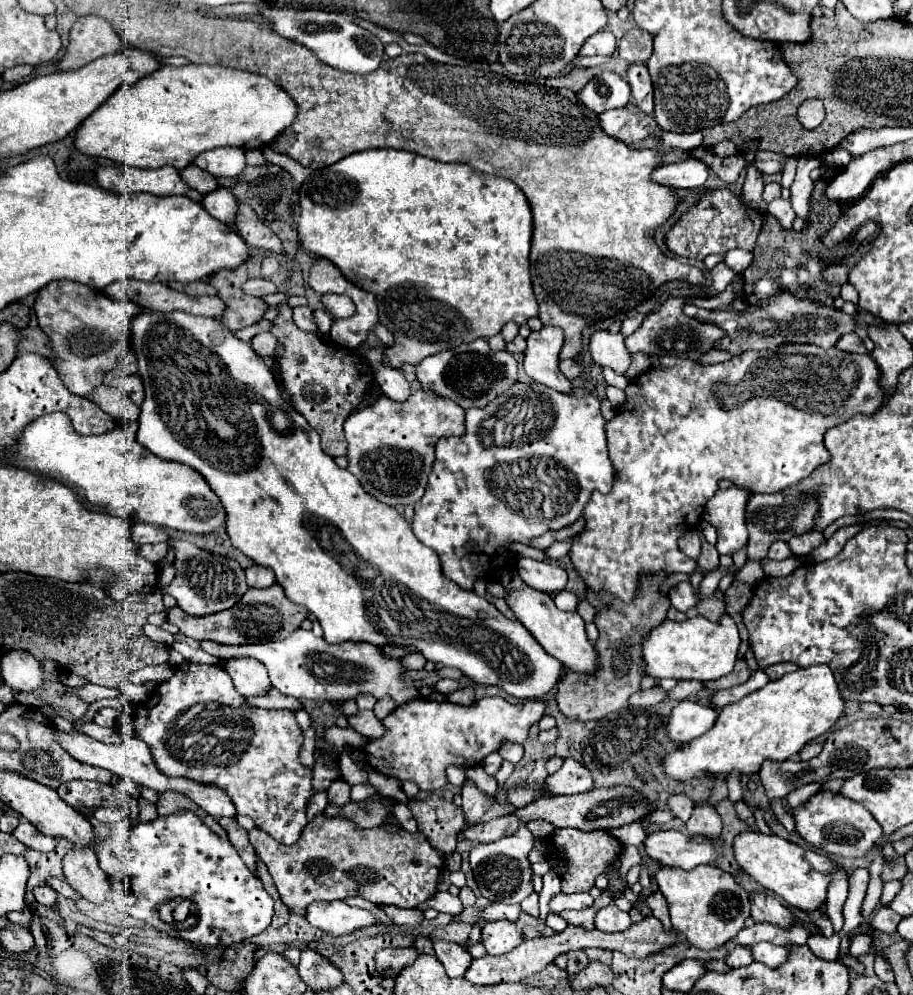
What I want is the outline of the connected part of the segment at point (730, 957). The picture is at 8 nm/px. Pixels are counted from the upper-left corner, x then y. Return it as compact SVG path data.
M734 947L728 955L726 955L726 965L730 969L738 969L738 967L746 967L750 965L754 959L750 957L750 949L746 947Z

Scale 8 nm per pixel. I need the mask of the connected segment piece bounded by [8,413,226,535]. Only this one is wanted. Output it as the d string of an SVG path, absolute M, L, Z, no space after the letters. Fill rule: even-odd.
M52 413L52 415L44 415L44 417L36 419L34 423L30 423L30 427L26 427L26 429L22 431L22 437L20 437L20 441L18 441L18 447L16 447L14 451L12 451L12 449L8 449L8 451L10 451L12 457L14 457L20 465L24 465L26 469L44 473L44 475L48 475L48 477L52 477L52 479L62 481L64 485L80 487L80 489L84 491L86 499L88 499L94 507L122 509L122 511L126 511L126 515L128 515L130 519L136 517L136 519L140 519L140 521L144 521L144 523L150 523L150 525L162 525L162 527L180 529L180 531L190 531L190 533L200 533L200 535L208 535L208 533L214 533L216 529L224 527L224 523L226 523L226 509L224 509L222 501L218 499L218 495L212 493L212 489L210 489L210 485L206 483L206 479L204 479L198 471L190 469L188 465L182 465L182 463L176 463L176 461L164 461L164 459L156 457L154 453L150 453L144 445L138 445L138 441L136 441L136 431L138 431L138 421L127 421L124 424L117 426L114 431L108 431L108 433L104 433L104 435L86 435L86 437L84 437L84 435L74 433L74 429L72 429L72 425L70 425L70 419L68 419L64 413Z

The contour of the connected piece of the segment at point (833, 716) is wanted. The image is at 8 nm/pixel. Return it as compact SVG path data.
M826 665L796 669L740 701L724 705L714 727L686 745L666 751L662 755L662 767L670 779L682 783L702 777L726 777L732 771L756 775L764 761L788 761L802 745L826 733L838 721L842 711L844 701Z

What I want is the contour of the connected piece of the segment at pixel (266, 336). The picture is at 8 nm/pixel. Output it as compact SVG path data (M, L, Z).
M260 333L252 339L252 349L260 355L260 357L268 357L268 355L274 355L276 351L276 337L272 333Z

